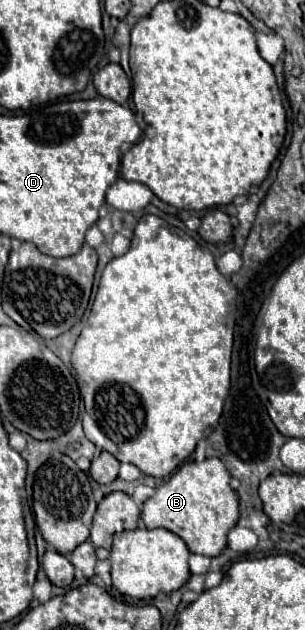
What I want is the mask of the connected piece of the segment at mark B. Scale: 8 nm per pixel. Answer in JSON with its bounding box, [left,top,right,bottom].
[142,458,238,556]

